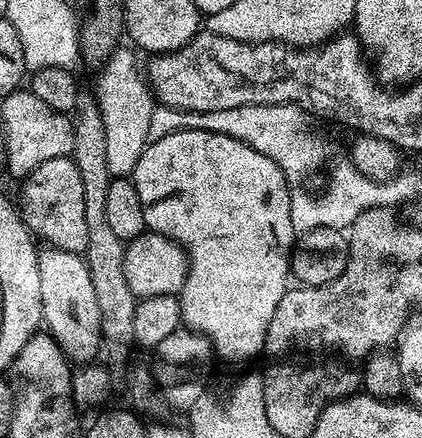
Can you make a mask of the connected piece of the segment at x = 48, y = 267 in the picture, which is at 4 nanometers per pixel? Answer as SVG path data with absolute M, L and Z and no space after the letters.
M45 246L37 253L39 262L39 298L41 299L41 319L53 341L61 347L66 360L77 366L84 366L98 359L101 350L101 315L99 302L95 302L95 285L91 282L91 272L84 255L68 252L62 248Z

